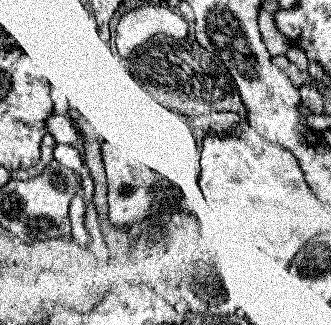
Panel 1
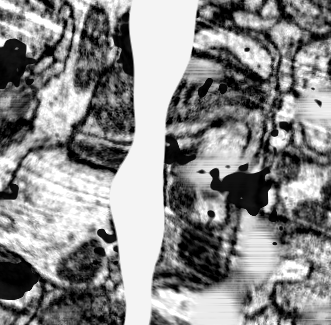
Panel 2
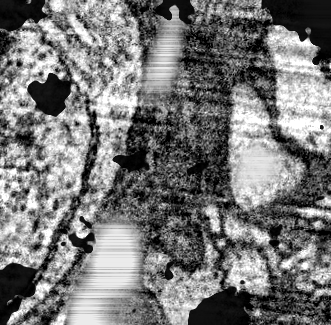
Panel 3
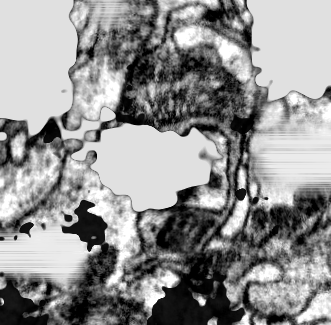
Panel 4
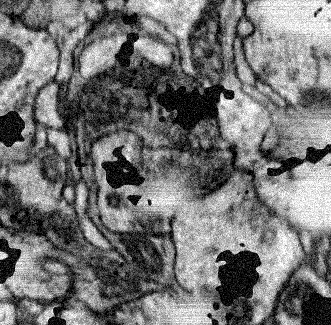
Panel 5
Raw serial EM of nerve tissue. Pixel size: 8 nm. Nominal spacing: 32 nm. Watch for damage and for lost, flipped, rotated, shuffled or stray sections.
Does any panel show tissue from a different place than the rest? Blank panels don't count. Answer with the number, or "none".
3

